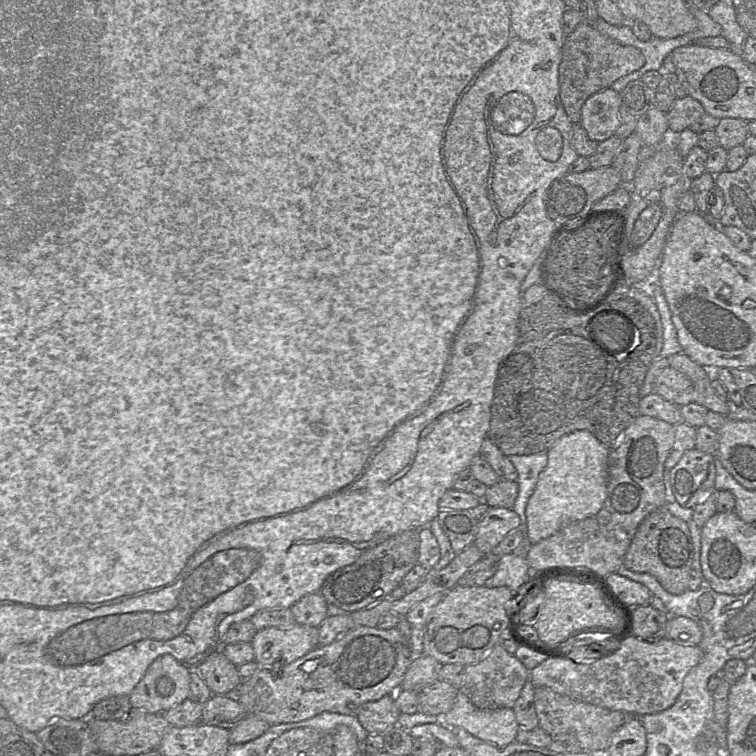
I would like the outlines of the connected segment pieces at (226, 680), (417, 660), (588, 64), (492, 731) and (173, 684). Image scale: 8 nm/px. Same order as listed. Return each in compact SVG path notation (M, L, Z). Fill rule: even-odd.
M217 650L210 654L198 667L201 675L212 694L225 695L236 689L241 681L237 666Z
M424 653L416 655L404 674L400 689L417 692L440 679L442 665L436 659Z
M582 21L565 36L559 65L559 92L562 105L570 121L580 123L581 108L591 95L609 88L617 79L640 69L645 63L641 51L621 45L599 32L587 21Z
M460 690L453 707L441 717L441 722L450 728L463 728L498 747L516 741L519 731L513 708L480 709Z
M169 654L156 658L129 694L132 710L161 714L189 699L190 672Z

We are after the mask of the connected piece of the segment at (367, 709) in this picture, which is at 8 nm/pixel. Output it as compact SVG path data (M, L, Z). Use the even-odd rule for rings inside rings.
M394 695L363 703L355 712L355 716L368 733L384 734L397 725L400 712L394 701Z

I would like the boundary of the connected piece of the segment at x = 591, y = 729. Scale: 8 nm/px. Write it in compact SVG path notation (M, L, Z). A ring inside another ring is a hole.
M545 686L535 687L534 704L538 727L550 736L556 734L574 735L582 750L593 755L605 755L612 735L633 716L623 711L609 710L571 699Z

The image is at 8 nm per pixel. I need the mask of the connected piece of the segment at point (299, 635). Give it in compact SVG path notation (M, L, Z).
M297 623L288 629L268 627L258 630L250 643L254 651L254 661L258 666L272 665L275 662L286 664L318 646L318 628Z

